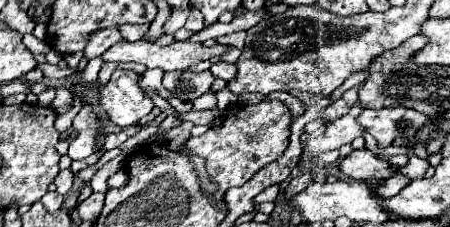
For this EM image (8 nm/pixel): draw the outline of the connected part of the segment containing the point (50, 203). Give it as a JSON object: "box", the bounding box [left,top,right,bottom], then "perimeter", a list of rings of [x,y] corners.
{"box":[41,193,65,211],"perimeter":[[[47,193],[47,195],[43,195],[41,197],[41,203],[45,205],[45,209],[47,211],[57,211],[57,209],[61,209],[61,203],[65,201],[65,197],[63,195],[59,195],[59,193]]]}

